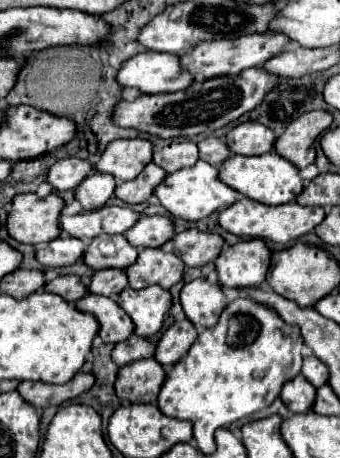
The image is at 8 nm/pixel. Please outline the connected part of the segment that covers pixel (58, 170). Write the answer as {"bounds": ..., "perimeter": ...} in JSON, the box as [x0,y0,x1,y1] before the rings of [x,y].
{"bounds":[46,158,92,192],"perimeter":[[[64,158],[64,160],[54,162],[48,168],[46,182],[54,190],[58,190],[58,192],[74,190],[90,172],[92,172],[92,164],[88,160],[82,160],[82,158]]]}

